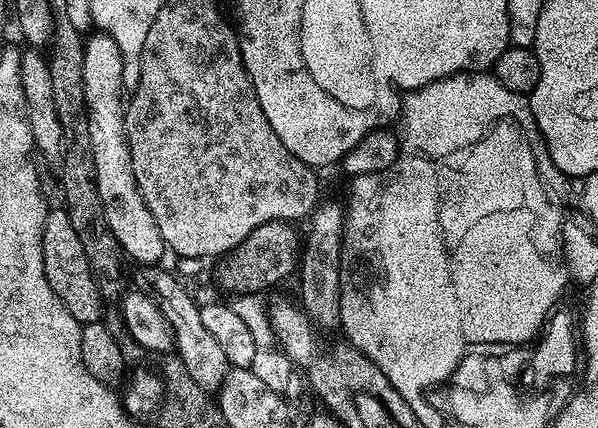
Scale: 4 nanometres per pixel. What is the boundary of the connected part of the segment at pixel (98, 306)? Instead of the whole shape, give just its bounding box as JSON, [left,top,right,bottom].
[43,207,106,326]

